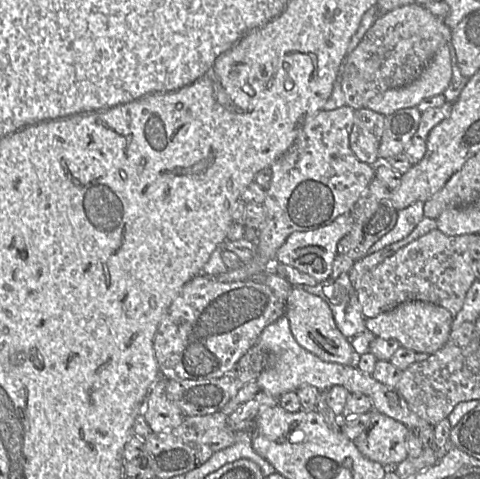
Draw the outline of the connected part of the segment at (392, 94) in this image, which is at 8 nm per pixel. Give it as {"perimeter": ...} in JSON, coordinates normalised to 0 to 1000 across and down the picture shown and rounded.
{"perimeter":[[[923,94],[867,167],[783,198],[763,225],[808,242],[831,228],[867,223],[888,205],[923,196],[942,163],[935,102],[938,94]]]}

